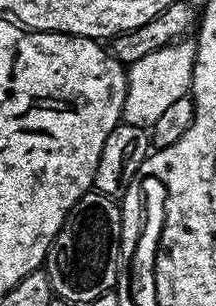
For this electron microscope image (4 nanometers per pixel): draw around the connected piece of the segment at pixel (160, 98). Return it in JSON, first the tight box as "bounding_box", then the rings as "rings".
{"bounding_box":[121,40,196,128],"rings":[[[182,40],[159,48],[159,52],[151,52],[148,56],[143,56],[143,60],[128,63],[127,92],[123,100],[121,122],[152,128],[155,120],[159,120],[160,114],[173,101],[186,97],[190,93],[196,55],[196,41]]]}

